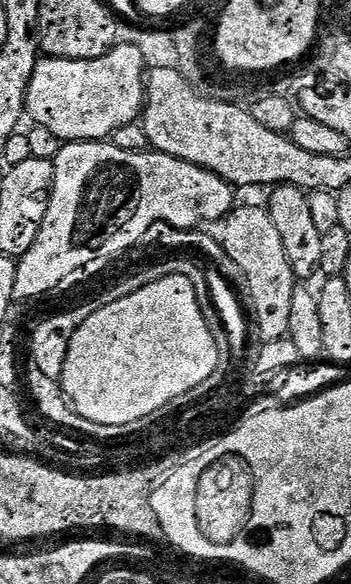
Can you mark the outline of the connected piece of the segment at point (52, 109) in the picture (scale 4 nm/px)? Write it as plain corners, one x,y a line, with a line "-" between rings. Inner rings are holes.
119,43
100,59
49,59
37,62
26,93
27,118
38,127
50,129
62,141
104,141
114,129
130,125
141,118
146,102
146,64
137,45

